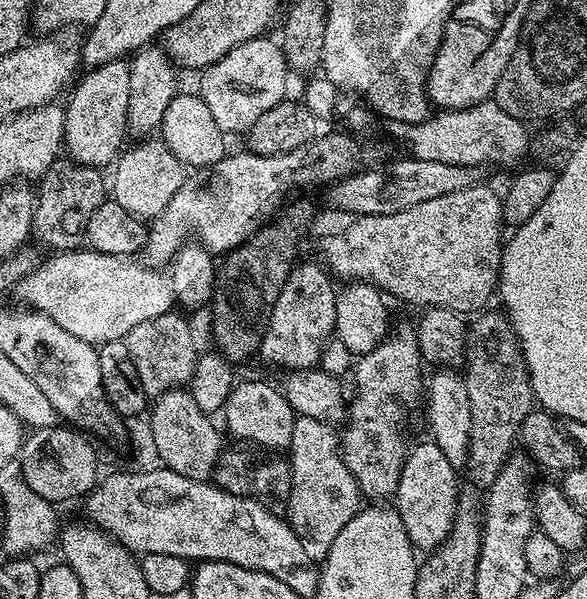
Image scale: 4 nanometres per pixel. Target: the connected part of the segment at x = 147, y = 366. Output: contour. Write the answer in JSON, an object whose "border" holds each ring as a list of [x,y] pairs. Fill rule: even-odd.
{"border":[[[171,311],[156,319],[148,319],[148,323],[140,323],[140,327],[132,327],[132,331],[128,331],[128,335],[124,338],[128,351],[132,354],[132,363],[136,363],[140,383],[144,383],[144,391],[150,399],[158,398],[170,389],[185,386],[200,356],[200,349],[194,346],[194,333],[190,330],[189,323],[176,314],[177,312]]]}

